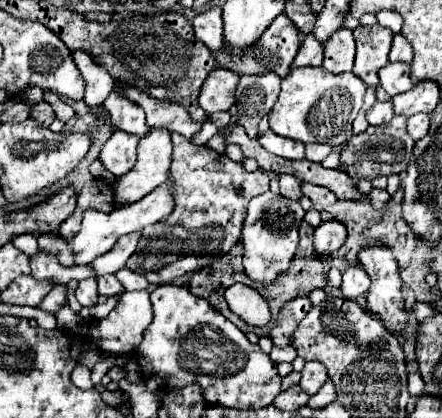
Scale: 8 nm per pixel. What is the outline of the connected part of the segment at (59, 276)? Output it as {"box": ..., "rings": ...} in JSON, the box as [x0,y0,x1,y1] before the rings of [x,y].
{"box":[30,253,92,285],"rings":[[[38,253],[34,259],[30,259],[30,267],[36,281],[50,281],[52,285],[66,285],[68,281],[82,281],[92,277],[92,271],[86,269],[86,265],[80,269],[68,269],[62,267],[54,255],[46,253]]]}

